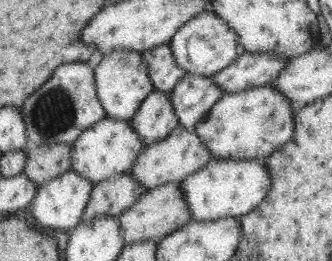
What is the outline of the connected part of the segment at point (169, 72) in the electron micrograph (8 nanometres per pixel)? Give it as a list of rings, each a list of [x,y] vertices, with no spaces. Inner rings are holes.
[[[169,43],[151,47],[142,53],[143,59],[147,63],[148,75],[153,83],[154,91],[170,92],[175,84],[179,83],[179,80],[187,74],[178,67]]]

